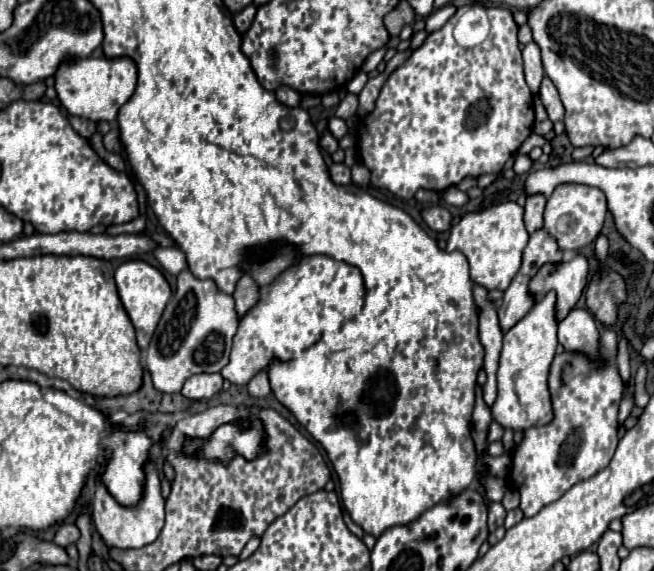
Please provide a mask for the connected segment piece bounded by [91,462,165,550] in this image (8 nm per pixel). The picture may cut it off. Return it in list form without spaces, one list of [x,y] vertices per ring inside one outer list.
[[[151,462],[145,466],[145,476],[147,476],[147,482],[145,482],[143,498],[141,498],[139,504],[135,504],[131,508],[117,504],[115,498],[105,490],[105,486],[97,484],[91,514],[93,514],[95,530],[101,536],[101,540],[105,542],[105,546],[123,548],[123,550],[125,548],[143,548],[143,546],[157,540],[157,536],[163,528],[163,522],[165,522],[165,500],[161,496],[161,484],[159,484],[159,478],[157,478],[157,470]]]

